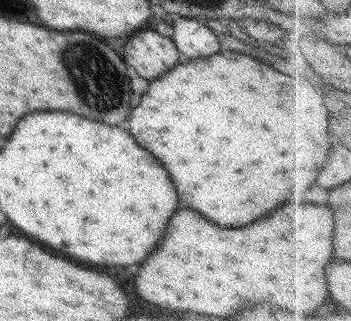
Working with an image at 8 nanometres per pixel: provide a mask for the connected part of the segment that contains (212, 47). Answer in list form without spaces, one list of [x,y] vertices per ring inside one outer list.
[[[180,17],[171,22],[174,34],[172,40],[182,54],[196,60],[202,56],[212,56],[221,50],[217,34],[195,18]]]

